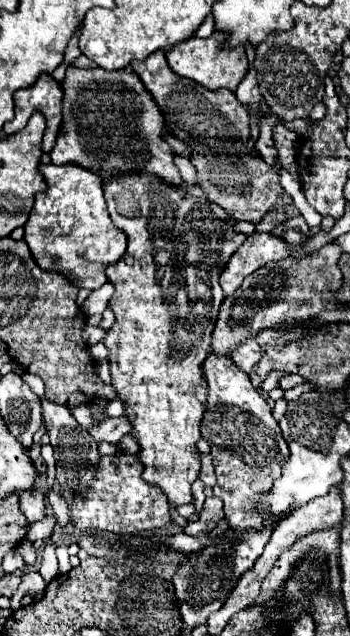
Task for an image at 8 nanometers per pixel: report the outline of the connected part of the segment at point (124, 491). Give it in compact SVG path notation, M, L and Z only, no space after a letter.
M120 452L114 456L102 456L96 480L92 482L86 502L82 494L78 494L72 502L70 516L74 524L82 532L110 532L116 536L134 536L166 526L170 522L168 498L158 486L150 486L142 480L142 470L144 468L138 454Z

